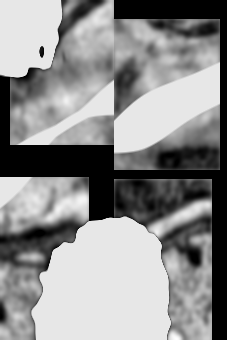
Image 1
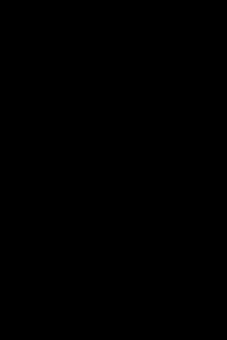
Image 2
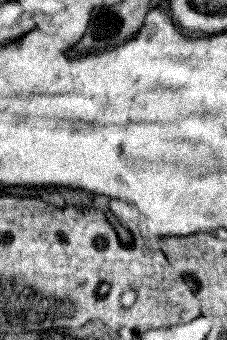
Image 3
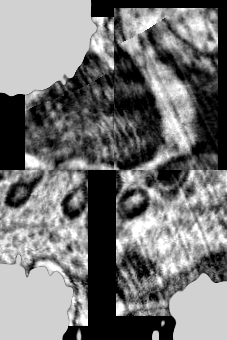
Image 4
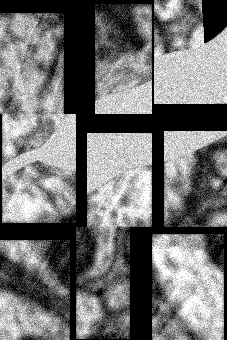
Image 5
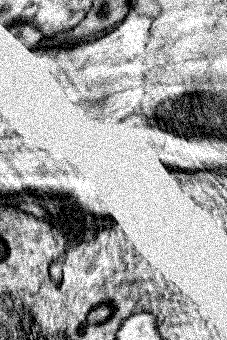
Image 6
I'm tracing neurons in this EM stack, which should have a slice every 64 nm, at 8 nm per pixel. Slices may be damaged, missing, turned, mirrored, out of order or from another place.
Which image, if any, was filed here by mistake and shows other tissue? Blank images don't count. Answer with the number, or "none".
5

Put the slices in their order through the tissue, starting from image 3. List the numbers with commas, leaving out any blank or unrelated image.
3, 6, 1, 4

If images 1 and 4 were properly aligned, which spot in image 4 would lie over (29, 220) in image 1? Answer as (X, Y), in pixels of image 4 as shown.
(202, 153)

